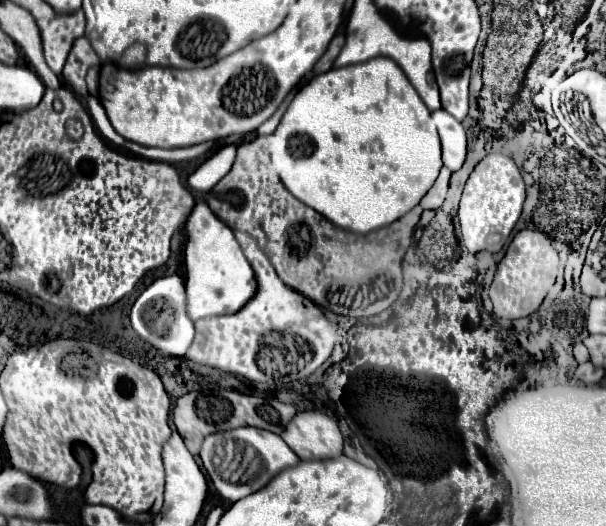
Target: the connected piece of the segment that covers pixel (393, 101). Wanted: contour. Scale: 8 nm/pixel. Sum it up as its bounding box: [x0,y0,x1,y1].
[272,57,440,233]

